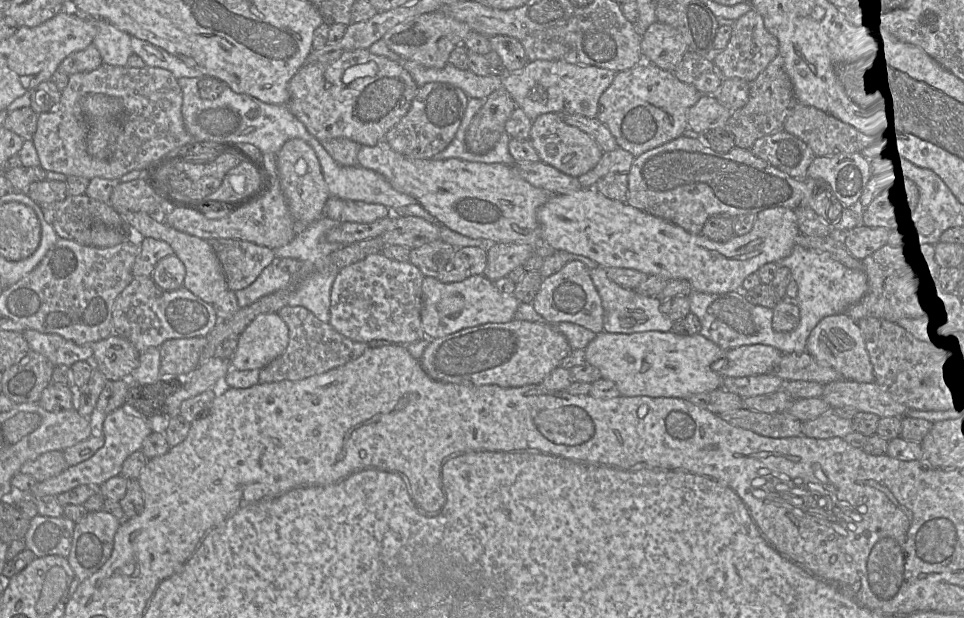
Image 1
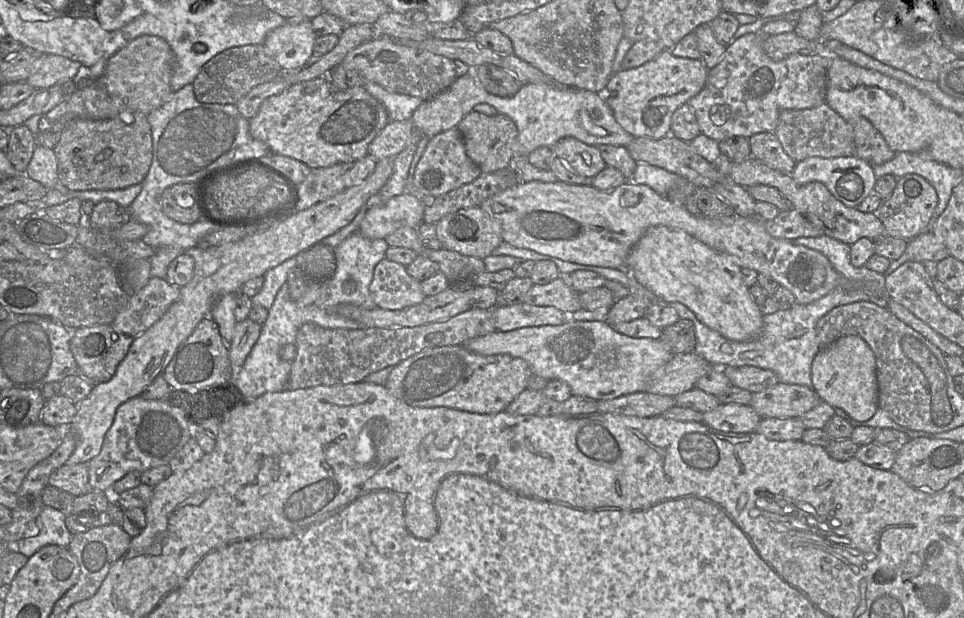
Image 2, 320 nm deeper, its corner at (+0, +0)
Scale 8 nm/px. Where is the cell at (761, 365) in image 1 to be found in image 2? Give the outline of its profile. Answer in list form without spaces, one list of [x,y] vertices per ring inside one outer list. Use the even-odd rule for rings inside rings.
[[[694,351],[673,355],[648,382],[646,392],[676,397],[695,387],[699,378],[714,367]]]

